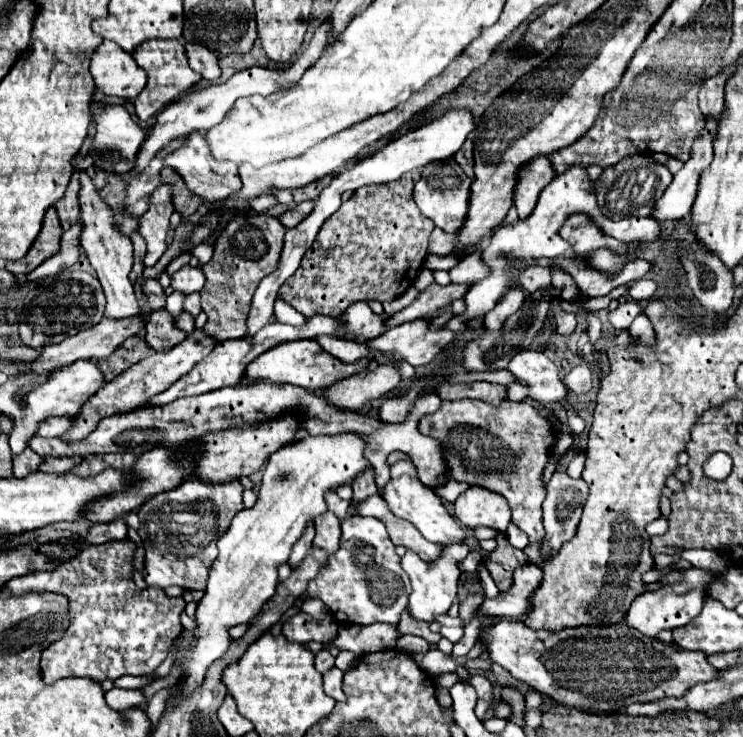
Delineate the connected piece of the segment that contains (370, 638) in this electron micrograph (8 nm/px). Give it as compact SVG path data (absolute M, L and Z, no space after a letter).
M375 623L375 625L367 625L367 627L341 625L337 631L337 637L323 647L325 649L337 647L339 651L349 649L357 655L363 655L363 653L393 649L397 639L399 639L397 625L383 625L383 623Z

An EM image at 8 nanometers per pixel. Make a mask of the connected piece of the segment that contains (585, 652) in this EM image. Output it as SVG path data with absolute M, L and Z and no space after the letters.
M477 613L477 619L483 629L481 643L493 663L507 669L519 683L567 707L611 713L631 703L649 703L665 697L679 699L697 683L721 677L721 673L709 665L705 653L651 639L643 633L635 633L635 629L629 629L625 623L543 633L527 629L523 621L493 619L485 613Z

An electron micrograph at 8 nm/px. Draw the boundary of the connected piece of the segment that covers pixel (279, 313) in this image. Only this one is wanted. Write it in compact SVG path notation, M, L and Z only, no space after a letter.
M279 295L279 297L275 299L275 321L287 323L287 325L293 325L293 327L303 327L307 319L305 319L299 311L295 311L291 305L287 305L287 303L283 301L283 297Z

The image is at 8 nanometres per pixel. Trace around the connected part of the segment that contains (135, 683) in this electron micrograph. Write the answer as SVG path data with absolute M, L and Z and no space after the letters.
M125 675L125 677L115 679L113 685L115 687L121 687L121 689L139 689L139 687L147 685L151 679L153 679L153 675L147 675L147 677L131 677L131 675Z

